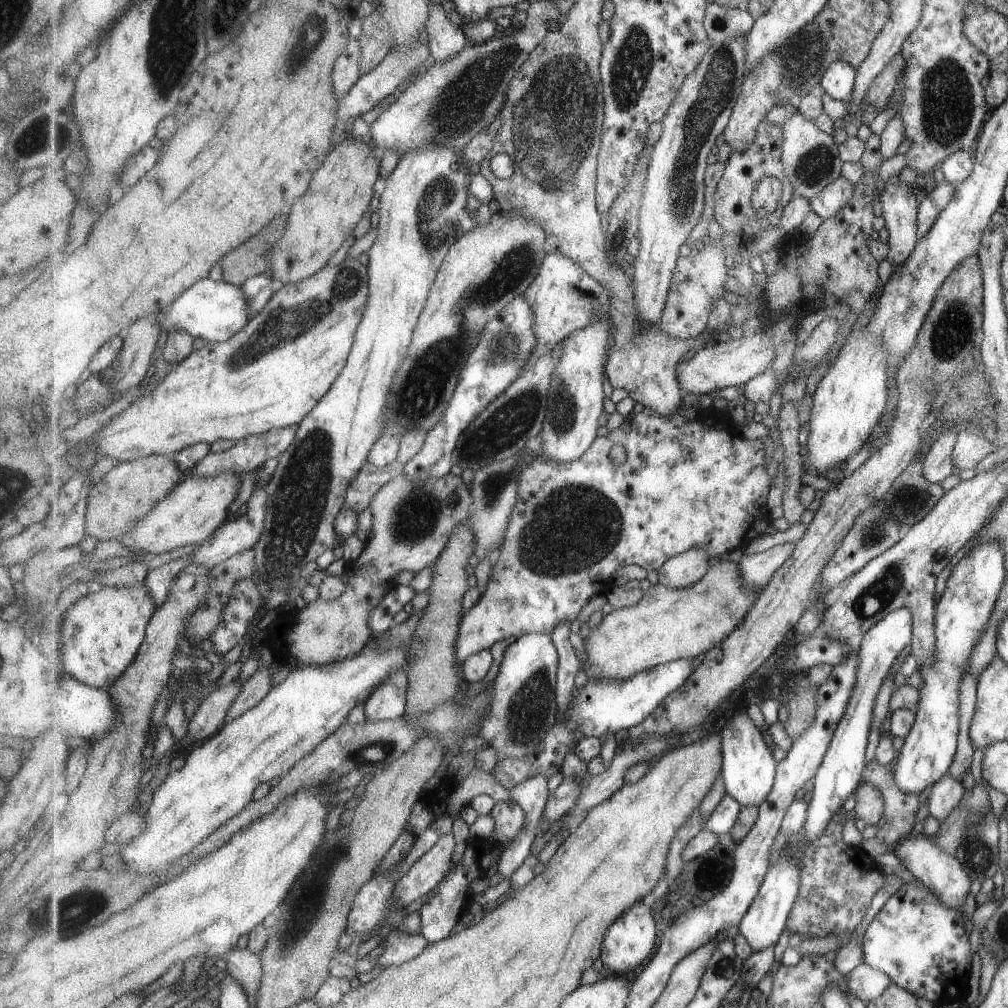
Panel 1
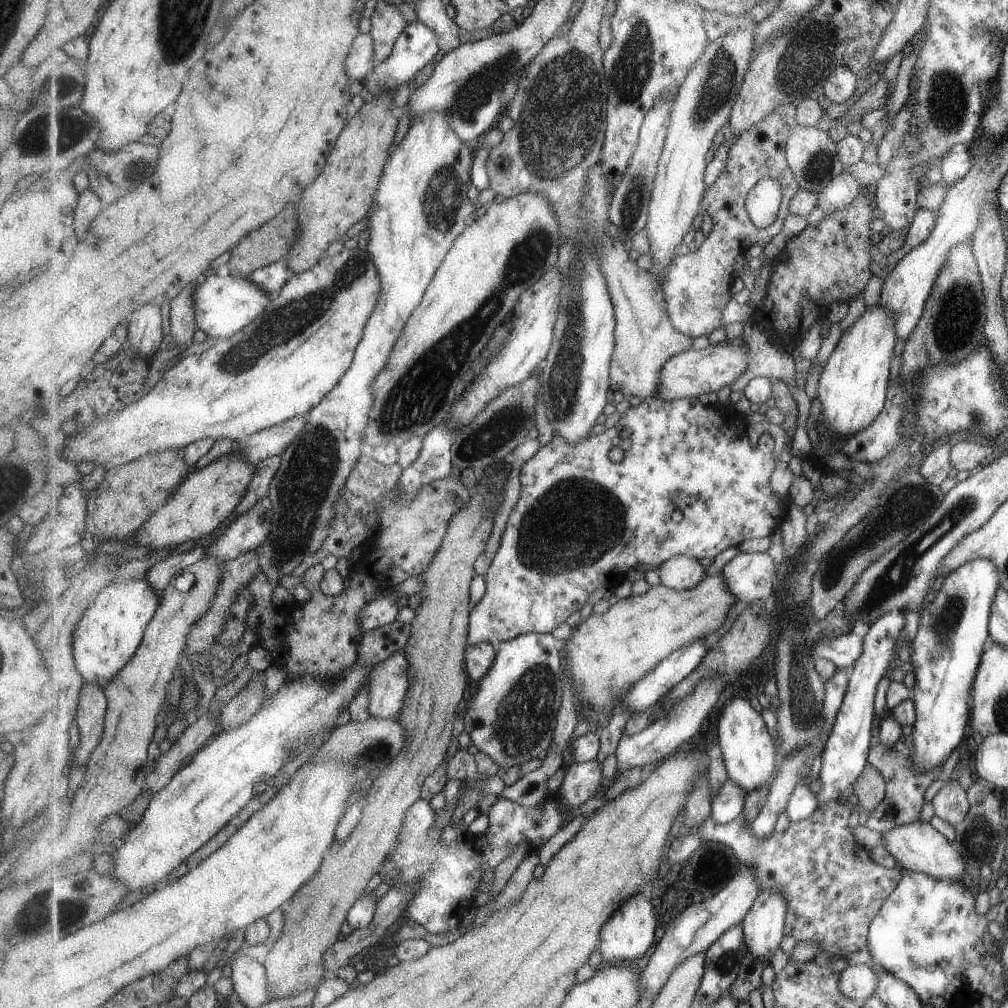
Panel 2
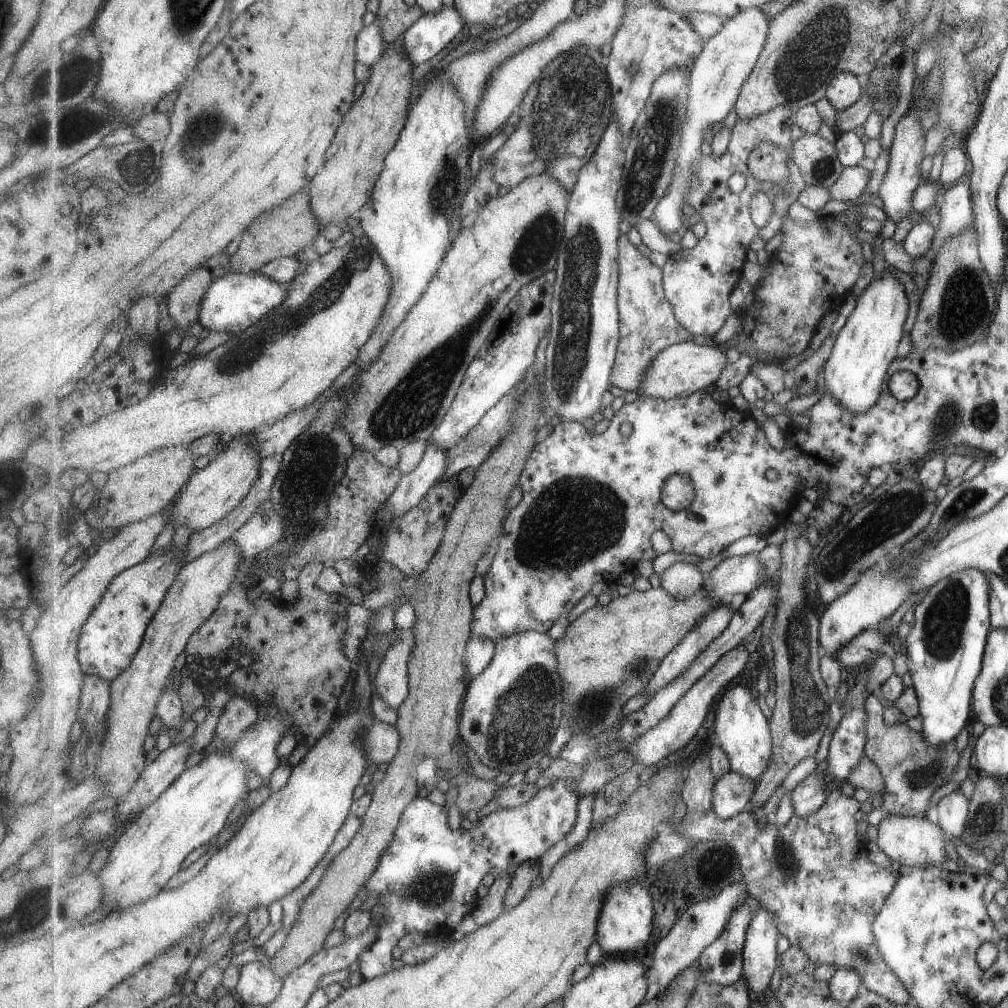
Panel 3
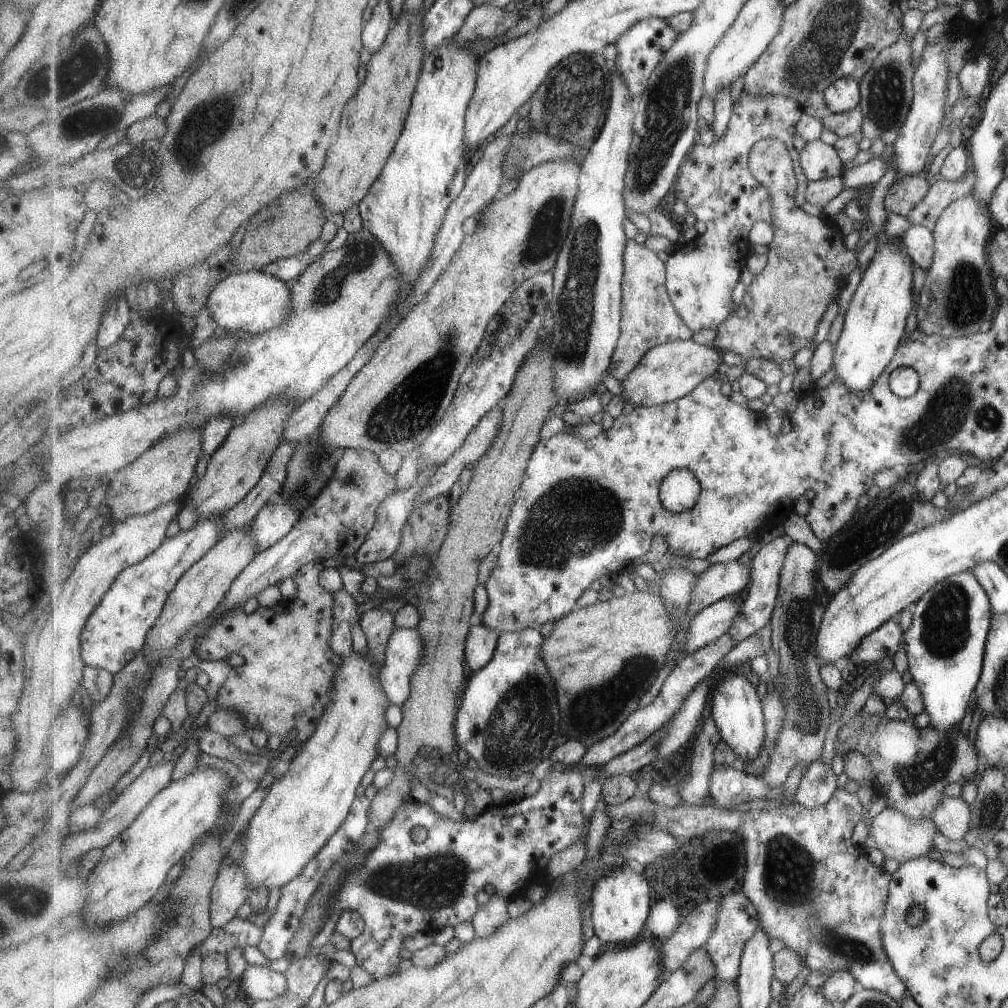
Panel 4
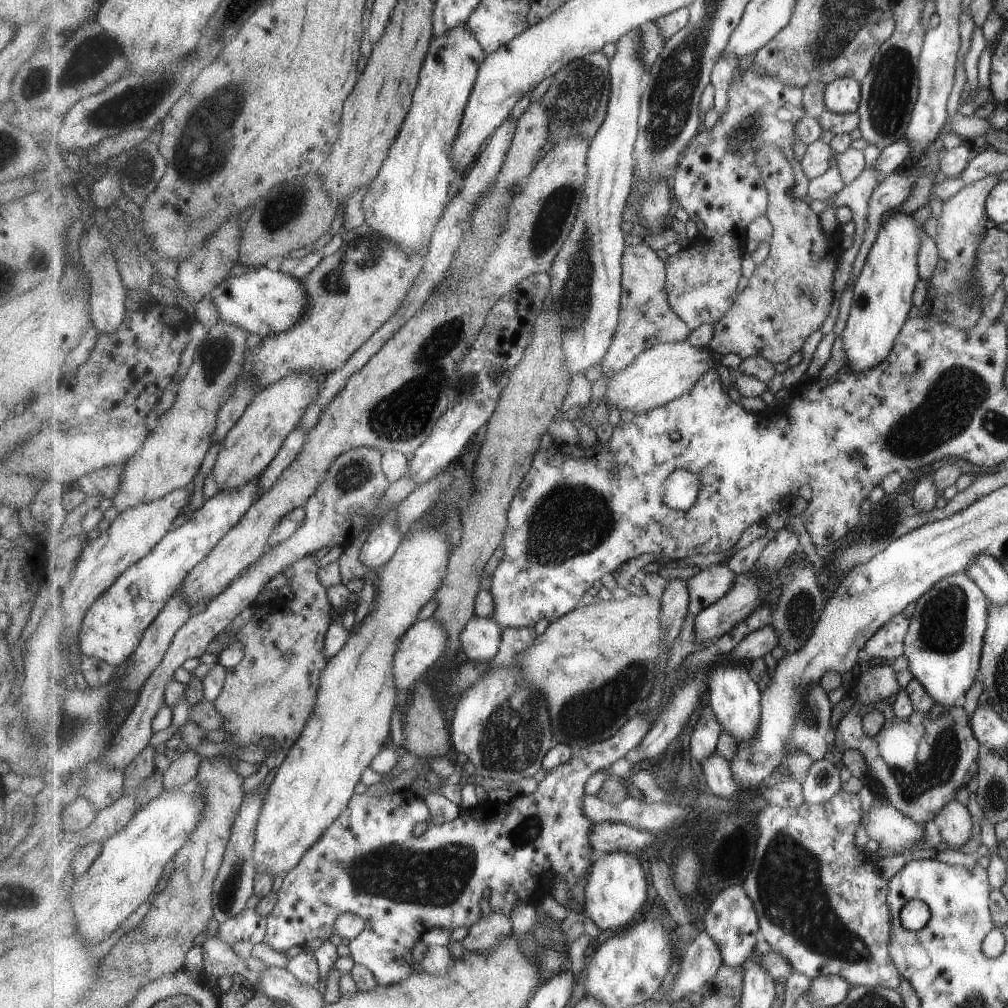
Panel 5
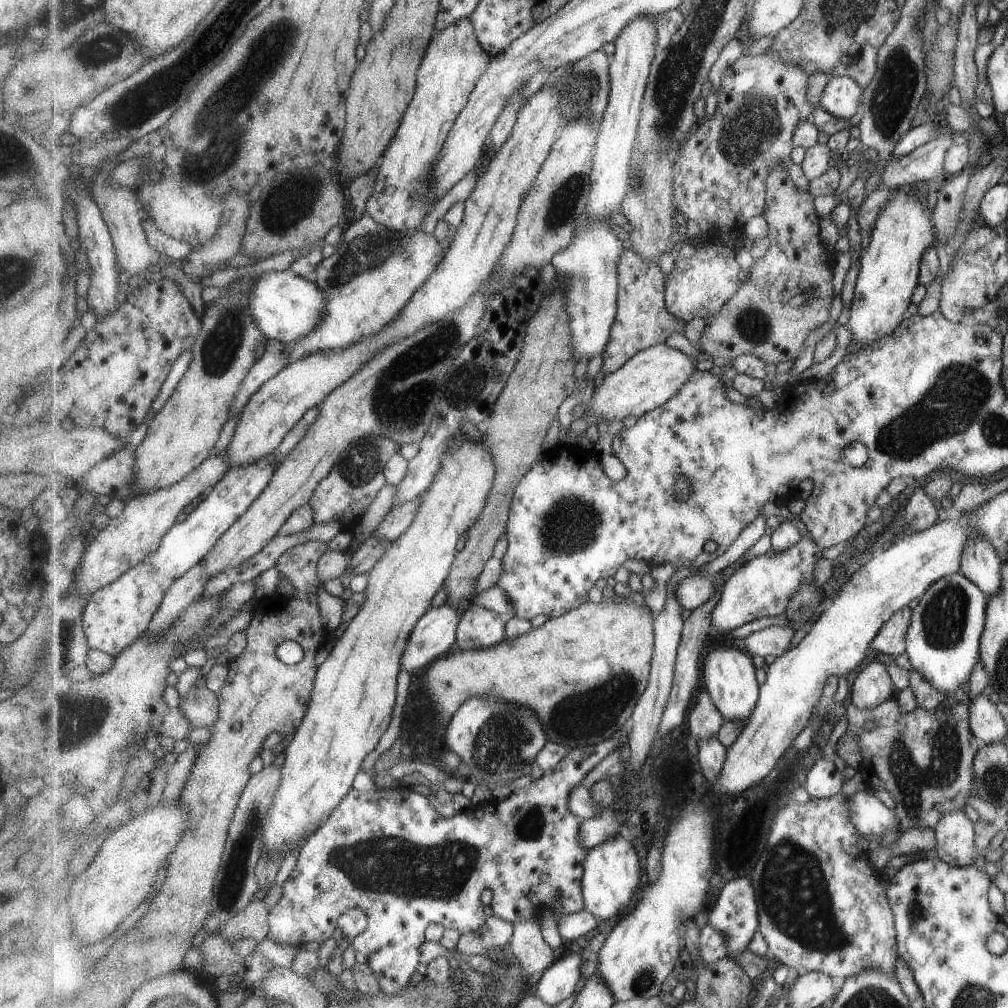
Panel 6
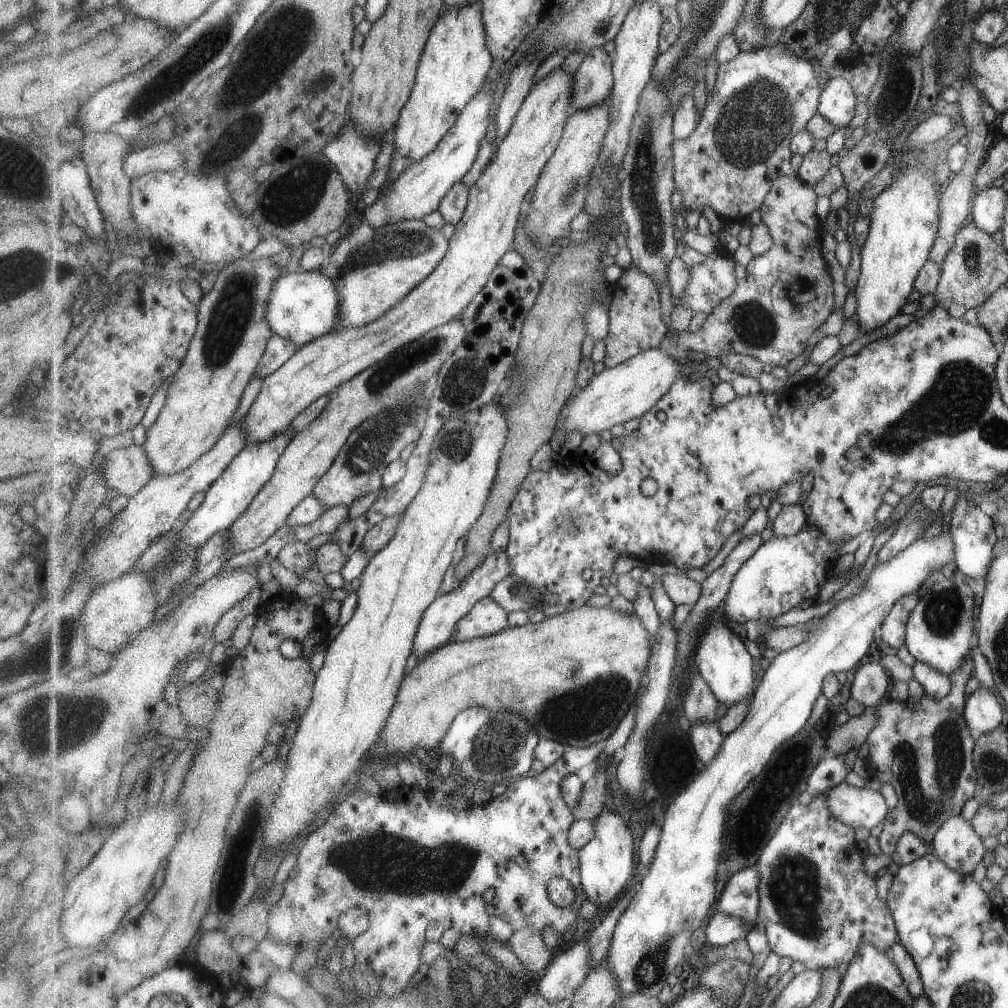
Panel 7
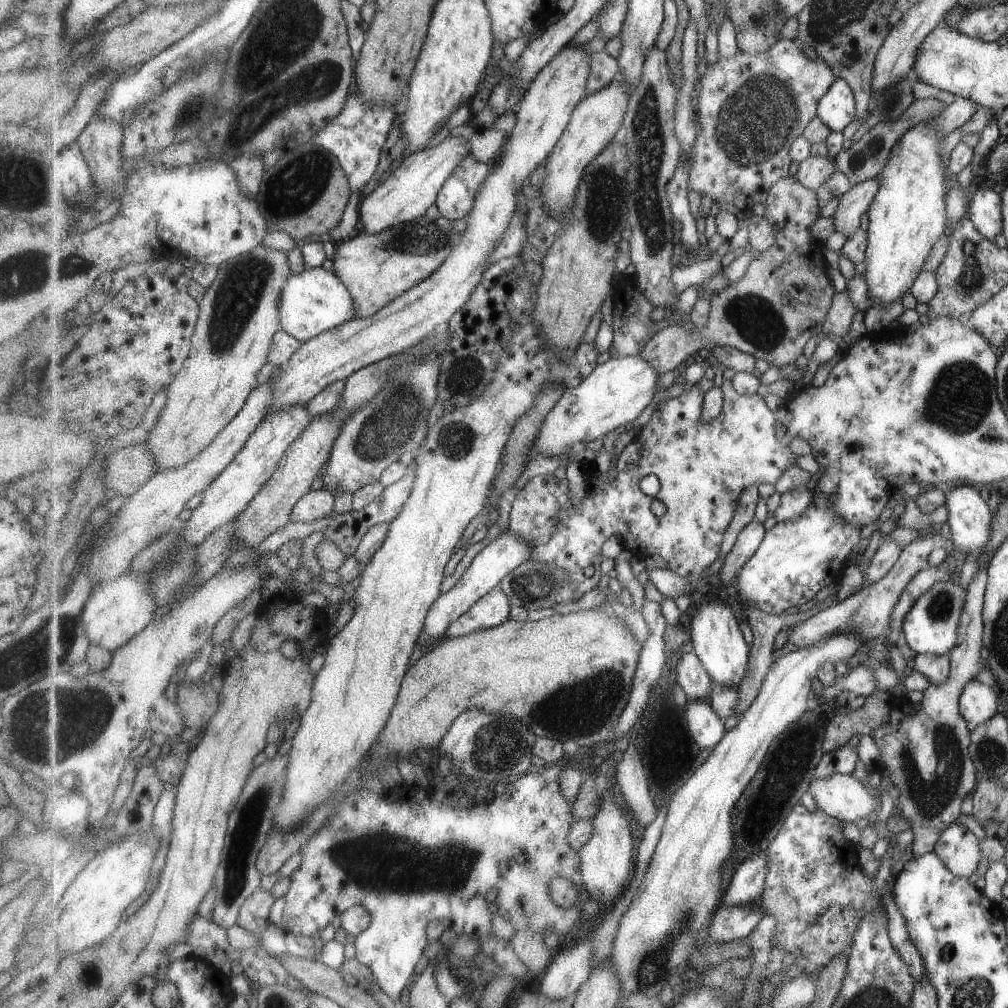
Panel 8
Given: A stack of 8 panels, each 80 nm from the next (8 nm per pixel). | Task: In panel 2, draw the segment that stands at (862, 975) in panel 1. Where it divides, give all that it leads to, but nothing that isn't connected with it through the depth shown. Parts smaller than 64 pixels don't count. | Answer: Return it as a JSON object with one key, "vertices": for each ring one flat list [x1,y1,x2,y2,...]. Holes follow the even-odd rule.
{"vertices":[[866,960,857,965,849,965,840,973,841,992,857,1003,863,1003,874,994,877,981,874,967]]}

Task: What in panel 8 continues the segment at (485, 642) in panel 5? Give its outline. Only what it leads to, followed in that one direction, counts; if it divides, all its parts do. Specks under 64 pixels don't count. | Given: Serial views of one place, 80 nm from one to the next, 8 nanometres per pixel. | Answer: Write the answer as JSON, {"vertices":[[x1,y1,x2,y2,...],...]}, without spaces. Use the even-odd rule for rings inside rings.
{"vertices":[[497,587,453,622,447,630,447,637,461,637,500,626,510,620,512,608,505,592,501,587]]}

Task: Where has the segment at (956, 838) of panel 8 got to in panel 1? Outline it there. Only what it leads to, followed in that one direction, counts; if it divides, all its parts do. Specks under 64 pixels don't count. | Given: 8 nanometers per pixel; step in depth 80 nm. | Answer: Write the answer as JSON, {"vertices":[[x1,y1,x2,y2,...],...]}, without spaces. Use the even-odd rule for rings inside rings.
{"vertices":[[946,773,929,790,927,812,931,817,941,822,959,804,959,800,964,794,965,790,962,784]]}

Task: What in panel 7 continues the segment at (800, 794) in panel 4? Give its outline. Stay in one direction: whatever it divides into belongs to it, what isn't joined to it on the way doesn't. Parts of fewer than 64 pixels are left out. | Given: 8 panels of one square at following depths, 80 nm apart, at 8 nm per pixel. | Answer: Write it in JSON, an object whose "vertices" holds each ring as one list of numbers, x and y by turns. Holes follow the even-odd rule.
{"vertices":[[837,755,836,758,824,759,809,776,808,792,812,796,825,794,827,790,843,784,851,771,853,768,847,766,844,756]]}

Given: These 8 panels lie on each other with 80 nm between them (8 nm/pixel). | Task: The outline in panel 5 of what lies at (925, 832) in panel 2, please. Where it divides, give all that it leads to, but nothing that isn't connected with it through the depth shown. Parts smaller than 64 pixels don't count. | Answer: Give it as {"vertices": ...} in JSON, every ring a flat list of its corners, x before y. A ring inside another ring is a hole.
{"vertices":[[874,804,863,809,860,823,865,828,867,836,878,842,879,849,893,851,899,854,902,850,913,850,911,846,923,836,924,827,915,824,903,816,891,805]]}

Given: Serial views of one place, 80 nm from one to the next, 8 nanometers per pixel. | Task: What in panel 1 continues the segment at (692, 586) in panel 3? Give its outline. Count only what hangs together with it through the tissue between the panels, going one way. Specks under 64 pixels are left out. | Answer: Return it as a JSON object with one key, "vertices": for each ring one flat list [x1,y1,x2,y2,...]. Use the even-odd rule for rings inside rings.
{"vertices":[[699,544,673,556,659,572,659,582,670,588,692,586,703,579,709,571,709,560,713,558,707,548]]}

